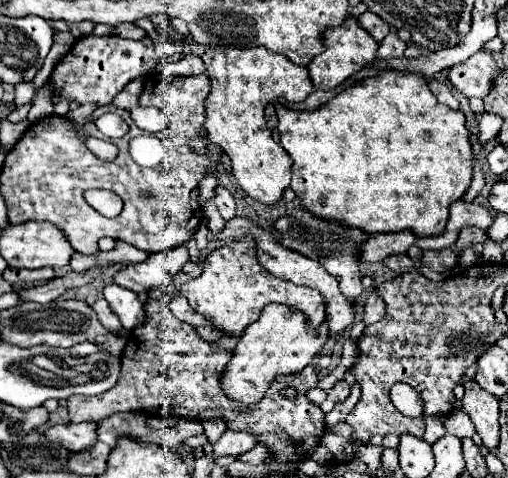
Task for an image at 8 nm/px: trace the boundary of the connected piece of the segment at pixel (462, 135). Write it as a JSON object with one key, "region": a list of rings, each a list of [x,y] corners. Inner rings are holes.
{"region":[[[384,69],[382,73],[374,77],[366,77],[366,81],[358,81],[358,85],[350,85],[350,89],[344,89],[342,93],[334,95],[326,105],[314,109],[314,111],[296,111],[282,105],[278,99],[274,103],[276,115],[278,115],[278,131],[280,131],[280,145],[286,149],[286,153],[292,157],[292,183],[290,187],[300,197],[302,207],[312,211],[318,217],[334,219],[340,223],[346,223],[350,227],[360,227],[368,233],[386,233],[386,231],[402,231],[410,229],[416,235],[438,235],[446,227],[448,221],[448,207],[450,203],[458,201],[472,181],[472,149],[468,141],[468,129],[464,125],[464,113],[452,111],[450,107],[438,103],[434,93],[430,93],[428,81],[420,77],[420,73],[394,73],[394,69]]]}

